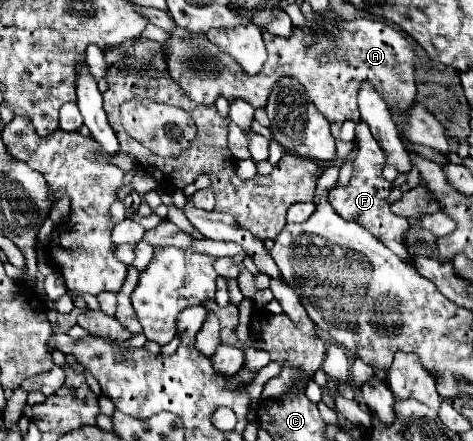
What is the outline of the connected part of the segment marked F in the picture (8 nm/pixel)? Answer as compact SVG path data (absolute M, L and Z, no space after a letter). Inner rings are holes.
M360 121L356 125L355 130L357 139L356 159L352 170L352 180L350 186L342 188L336 186L330 194L330 200L334 204L334 210L344 218L344 220L352 220L358 222L360 226L364 226L368 232L372 232L384 246L388 246L402 262L412 266L412 258L408 258L408 246L404 246L404 238L408 232L408 220L394 216L390 212L390 204L386 204L386 198L390 194L390 182L382 178L382 166L384 166L384 152L380 150L378 142L372 138L370 129L364 121Z

